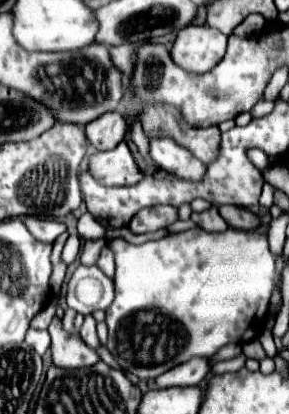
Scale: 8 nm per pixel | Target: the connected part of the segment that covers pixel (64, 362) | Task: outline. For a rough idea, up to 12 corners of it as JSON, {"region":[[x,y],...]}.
{"region":[[58,317],[48,333],[56,367],[82,369],[100,361],[84,341],[68,335]]}

